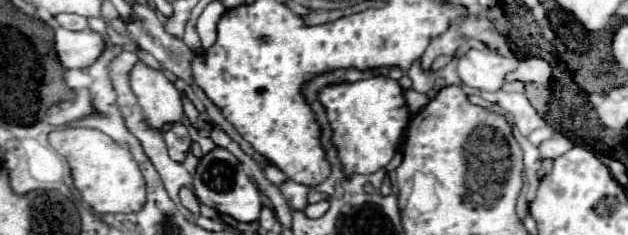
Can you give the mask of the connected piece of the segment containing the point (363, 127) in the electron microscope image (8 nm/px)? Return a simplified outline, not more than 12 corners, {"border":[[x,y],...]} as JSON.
{"border":[[399,81],[331,83],[327,111],[345,177],[393,159],[409,109]]}

